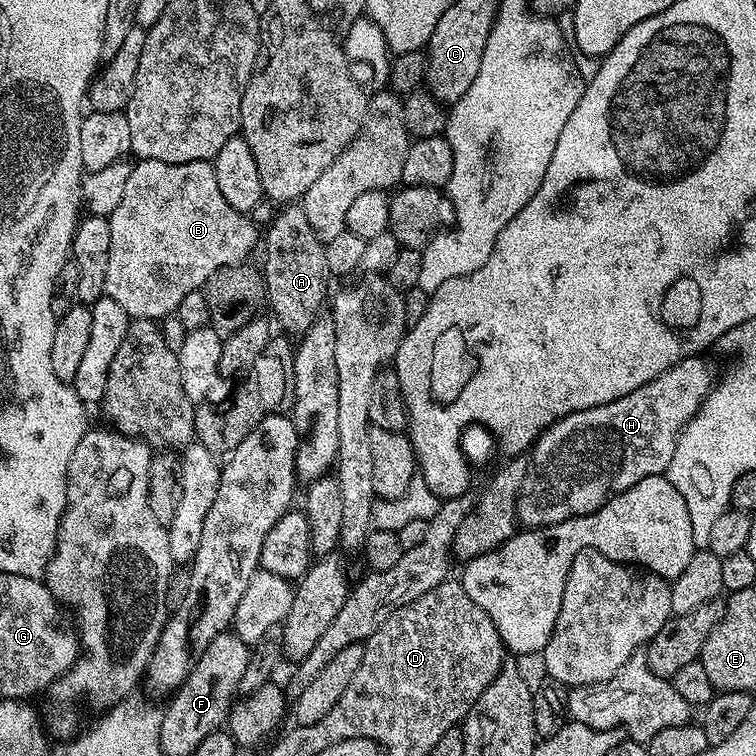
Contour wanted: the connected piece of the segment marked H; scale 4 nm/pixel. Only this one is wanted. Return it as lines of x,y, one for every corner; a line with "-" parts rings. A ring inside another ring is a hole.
703,355
686,358
658,374
646,386
626,394
626,398
563,416
540,433
530,449
525,480
517,496
517,521
524,528
545,528
572,516
585,516
601,508
609,496
624,492
642,482
642,478
665,475
684,427
713,390
712,368
704,359

